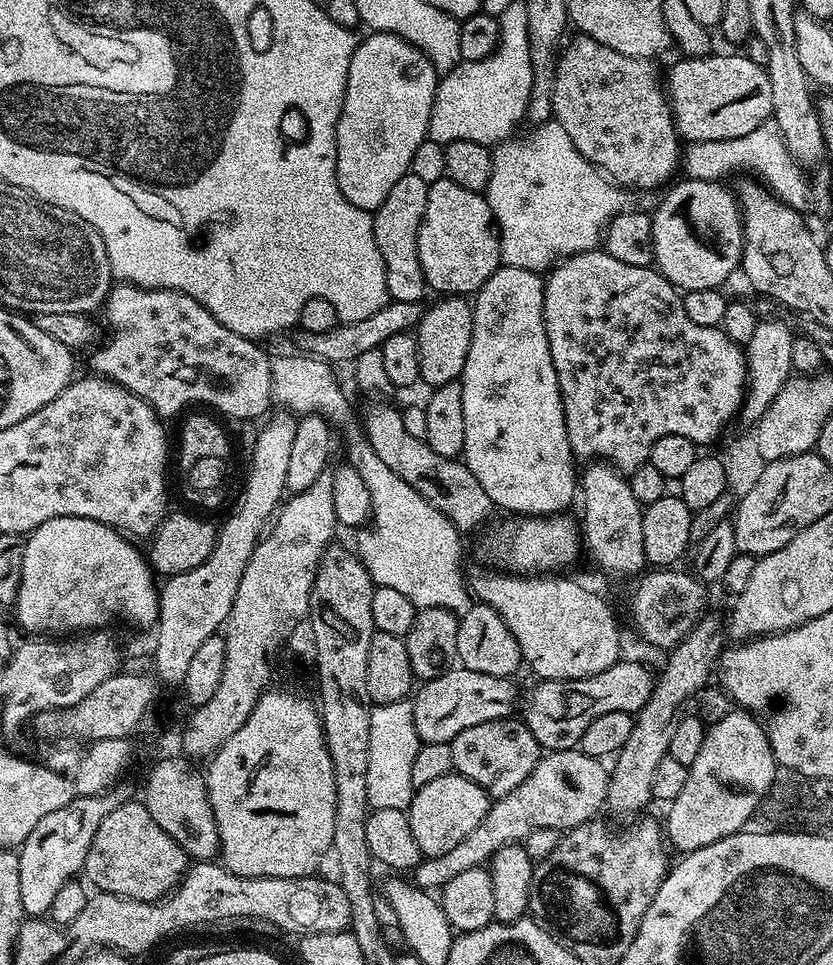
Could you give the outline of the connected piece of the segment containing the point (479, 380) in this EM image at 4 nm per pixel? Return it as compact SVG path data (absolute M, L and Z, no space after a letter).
M502 266L495 274L480 287L480 291L475 293L472 304L472 337L470 338L470 350L466 354L466 366L460 376L462 386L462 414L466 414L466 442L462 459L464 465L482 482L482 490L490 494L493 505L497 509L505 508L508 512L520 512L524 518L546 518L551 514L560 514L564 508L575 497L578 492L578 468L574 463L572 447L566 434L566 418L564 417L564 407L560 397L560 387L558 378L554 370L554 362L550 358L550 346L546 338L546 326L544 325L544 283L545 277L539 272L522 270L521 268L510 268Z

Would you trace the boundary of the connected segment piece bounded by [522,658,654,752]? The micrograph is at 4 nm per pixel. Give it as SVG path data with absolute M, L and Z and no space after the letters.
M621 658L614 666L594 674L590 678L577 680L540 680L528 692L524 700L522 719L528 725L530 734L540 743L541 749L561 752L576 748L586 726L602 714L627 712L635 714L646 706L652 693L653 673L648 673L636 660Z

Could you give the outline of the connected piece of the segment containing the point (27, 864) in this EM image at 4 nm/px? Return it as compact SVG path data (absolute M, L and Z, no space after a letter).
M112 794L76 796L69 804L62 806L62 810L46 814L46 818L42 818L42 822L38 822L34 830L30 830L30 834L18 849L18 875L22 885L25 917L43 917L57 897L58 890L83 873L86 854L90 854L90 842L94 842L98 826L102 826L106 814L110 814L110 810L114 810L117 803L117 797L112 797Z

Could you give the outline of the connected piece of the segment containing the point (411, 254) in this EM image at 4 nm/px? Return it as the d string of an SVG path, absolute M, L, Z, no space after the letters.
M409 170L394 182L390 194L386 194L386 202L376 208L372 218L374 242L378 246L378 254L382 254L386 270L386 290L389 297L398 302L421 302L425 299L424 292L429 291L422 274L422 262L418 262L418 230L426 214L428 185Z

